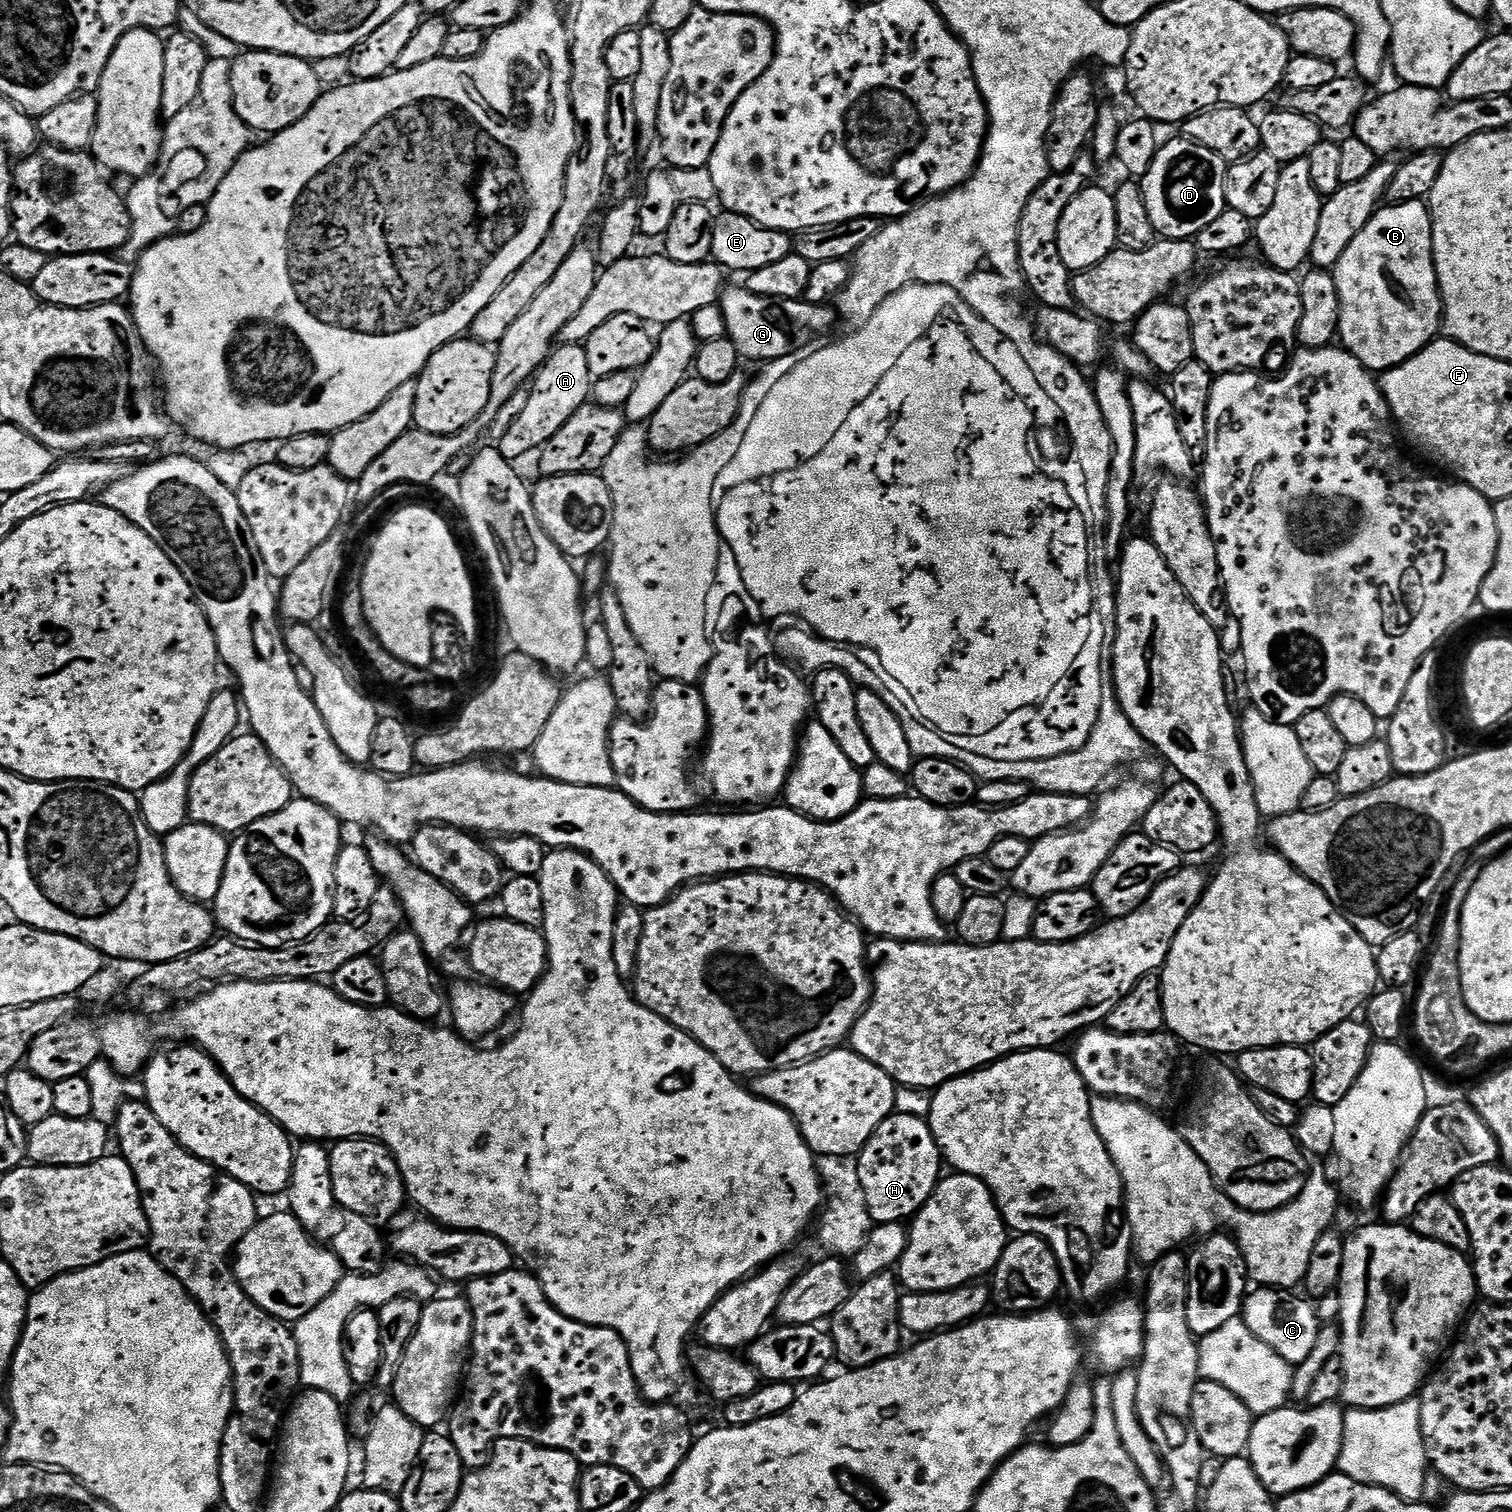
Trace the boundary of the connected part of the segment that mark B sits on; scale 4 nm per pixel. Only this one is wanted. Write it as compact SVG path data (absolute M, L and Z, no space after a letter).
M1415 200L1405 204L1388 204L1377 208L1370 218L1370 222L1366 222L1366 226L1358 234L1358 238L1354 238L1354 242L1350 242L1350 246L1346 246L1346 254L1342 254L1342 258L1335 266L1334 279L1337 284L1338 302L1340 303L1339 343L1352 355L1358 357L1365 368L1373 373L1383 374L1389 368L1405 364L1411 356L1421 352L1423 348L1441 335L1444 303L1440 300L1440 287L1436 277L1434 254L1432 253L1432 213L1424 200Z

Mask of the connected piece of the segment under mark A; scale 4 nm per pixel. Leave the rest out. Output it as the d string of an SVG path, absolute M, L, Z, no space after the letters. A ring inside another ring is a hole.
M563 344L555 347L537 372L527 398L516 420L503 434L498 447L507 460L513 460L528 450L542 448L591 399L594 377L589 372L583 345Z

